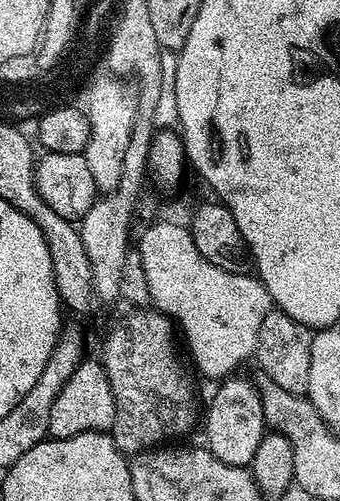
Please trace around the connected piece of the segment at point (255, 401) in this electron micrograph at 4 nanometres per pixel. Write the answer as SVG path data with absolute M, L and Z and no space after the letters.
M232 375L220 385L223 386L212 395L211 406L207 409L206 448L217 459L221 459L221 463L250 466L265 432L263 400L258 384L254 380L246 381L243 377Z

